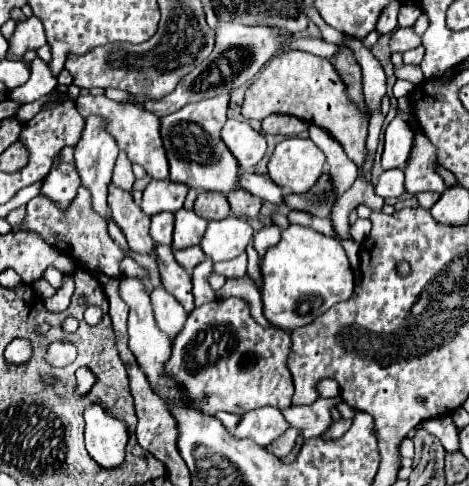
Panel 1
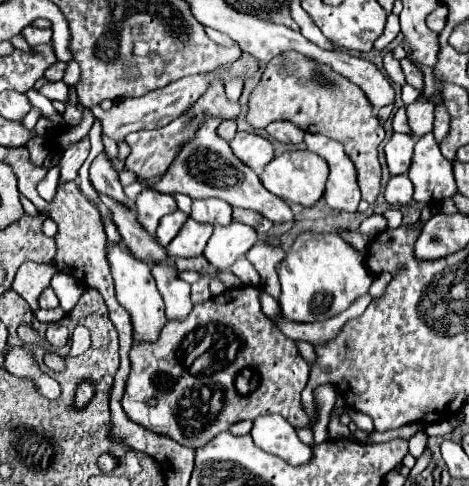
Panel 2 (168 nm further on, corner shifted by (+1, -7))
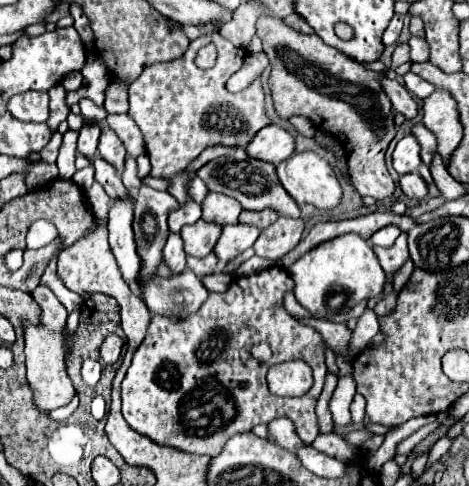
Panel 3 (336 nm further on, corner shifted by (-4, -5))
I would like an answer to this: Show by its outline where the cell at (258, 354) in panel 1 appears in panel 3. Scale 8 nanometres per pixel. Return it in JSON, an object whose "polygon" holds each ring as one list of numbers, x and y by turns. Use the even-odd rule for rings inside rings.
{"polygon":[[270,267,270,269,264,269,260,273,254,273,254,275,248,275,248,277,238,277,232,281,232,285,228,287,228,291,224,293,210,293,208,299,204,301,204,305,196,311,196,313,190,313,186,319,174,319,174,317,164,317,164,315,152,315,150,319,150,325,148,325,148,333,144,337,144,341,138,345,138,349,134,351,134,357,132,357,132,365,122,381,122,415,126,419,126,423,146,435,148,439,160,443,160,445,170,445,170,447,176,447,176,449,182,449,182,451,188,451,188,453,196,453,196,455,210,455,214,457,216,453,220,453,220,449,224,447,224,441,228,441,228,437,232,437,232,433,244,433,244,431,250,431,254,425,258,423,268,423,276,417,290,417,296,425,296,433,300,435,300,439,304,443,312,443,316,439,316,435,320,433,318,429,318,417,316,417,316,401,322,393,322,387,324,387,324,377,326,377,326,363,324,363,324,341,320,337,320,333,316,333,312,327,306,327,306,325,300,325,292,315,286,313,286,309,282,307,282,297,286,291,292,291,292,279,288,277,288,273,282,269,282,267],[294,359,302,359,306,361,310,367,312,367,312,373,314,373,314,385,310,389,310,393,302,395,302,397,278,397,278,395,272,395,268,391,268,383,266,383,266,373,272,365,278,365,278,363,284,363,284,361,294,361]]}

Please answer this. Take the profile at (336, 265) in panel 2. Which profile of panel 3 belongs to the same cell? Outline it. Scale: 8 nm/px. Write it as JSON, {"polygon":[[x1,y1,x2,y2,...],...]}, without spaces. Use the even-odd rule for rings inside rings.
{"polygon":[[354,233,320,243,302,255,296,263,292,263,286,271,294,281,296,301,318,319,328,319,330,313,330,321,334,323,346,323,348,319,360,317,368,301,380,295,382,285,386,283,386,273,380,267,372,247],[332,295,340,297,338,305,332,305]]}

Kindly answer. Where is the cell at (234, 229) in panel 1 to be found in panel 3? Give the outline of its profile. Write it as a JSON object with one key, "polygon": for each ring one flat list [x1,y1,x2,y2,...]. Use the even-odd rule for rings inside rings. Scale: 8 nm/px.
{"polygon":[[236,223,236,225,224,225,222,227,222,235,214,247,214,253,218,257,220,263,230,263,234,257,238,257,242,251,246,251,248,247,254,245,254,241,258,239,260,229,254,225,244,225,244,223]]}

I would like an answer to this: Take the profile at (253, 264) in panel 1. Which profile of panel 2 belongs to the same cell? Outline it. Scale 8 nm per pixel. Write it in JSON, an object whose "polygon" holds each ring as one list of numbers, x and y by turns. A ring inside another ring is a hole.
{"polygon":[[363,295,361,299,357,299,347,311,343,311,341,315,337,317,331,317,329,321,319,321,319,323,307,323,307,325,301,325,301,323,295,323,295,321,287,321,287,319,281,319,281,321,275,321,277,327,289,337,289,339,295,339,295,341,307,341,309,345,313,347,319,347,319,343,327,343,331,339,335,339,335,335,339,333,339,329,343,329,343,325,355,317,359,317,367,305,371,303,371,295]]}

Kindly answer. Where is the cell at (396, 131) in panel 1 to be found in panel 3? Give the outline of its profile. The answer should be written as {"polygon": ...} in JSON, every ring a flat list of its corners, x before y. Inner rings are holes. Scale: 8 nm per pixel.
{"polygon":[[406,135,404,139,398,141,394,153,392,153,392,165,394,169,404,175,410,171,418,171,420,167,420,145,414,135]]}

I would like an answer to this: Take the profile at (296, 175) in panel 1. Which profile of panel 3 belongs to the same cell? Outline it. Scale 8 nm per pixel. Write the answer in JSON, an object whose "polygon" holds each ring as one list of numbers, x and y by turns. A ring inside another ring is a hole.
{"polygon":[[302,151,302,153,290,155,286,161,276,165,276,175,280,179,280,185,298,205,310,203,318,209,334,209,340,203,340,197,342,197,340,181,334,173,332,165,326,159,322,159,320,155,316,155,314,151]]}

